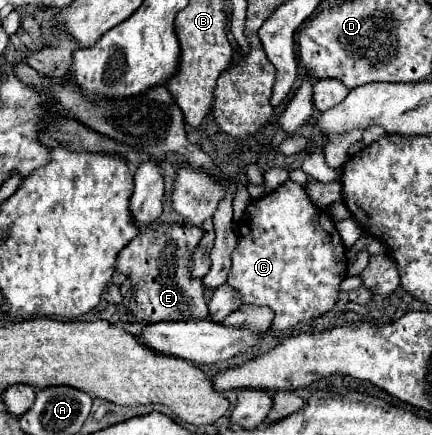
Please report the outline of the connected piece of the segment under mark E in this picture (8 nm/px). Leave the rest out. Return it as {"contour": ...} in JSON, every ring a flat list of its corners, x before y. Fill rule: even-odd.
{"contour":[[162,223,156,229,142,229,138,237,120,251,116,269,134,281,136,297,132,301,132,315,138,321,158,323,164,319,208,319,208,305,204,301,206,289,200,279,192,279,188,273,190,255,198,247,200,237,200,227]]}

